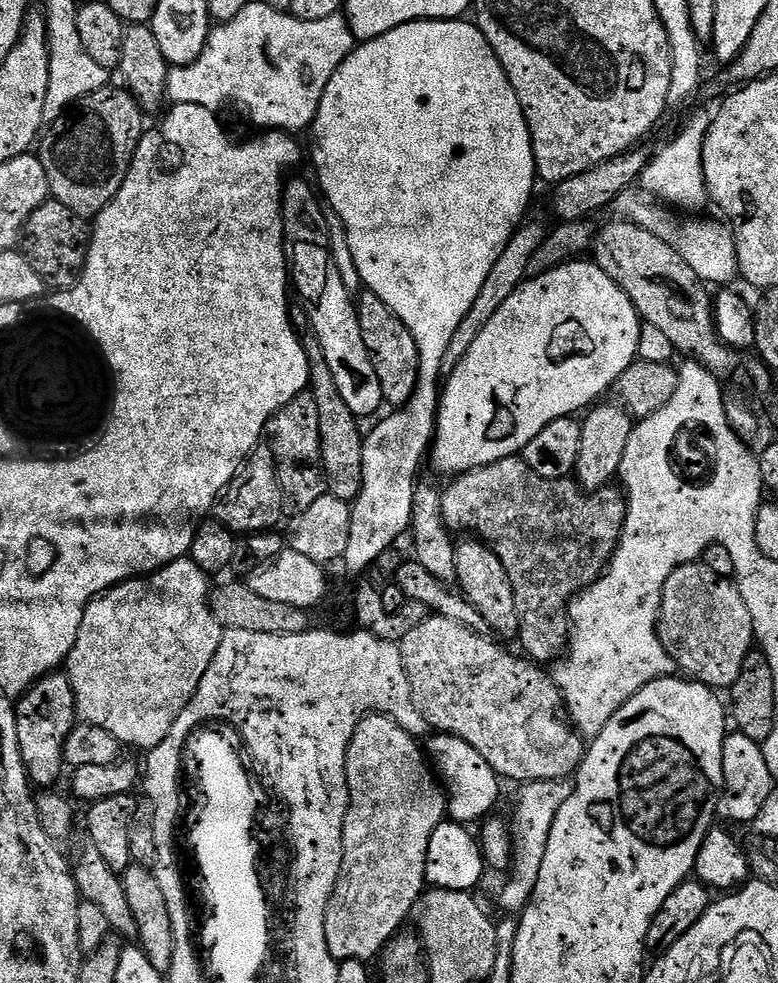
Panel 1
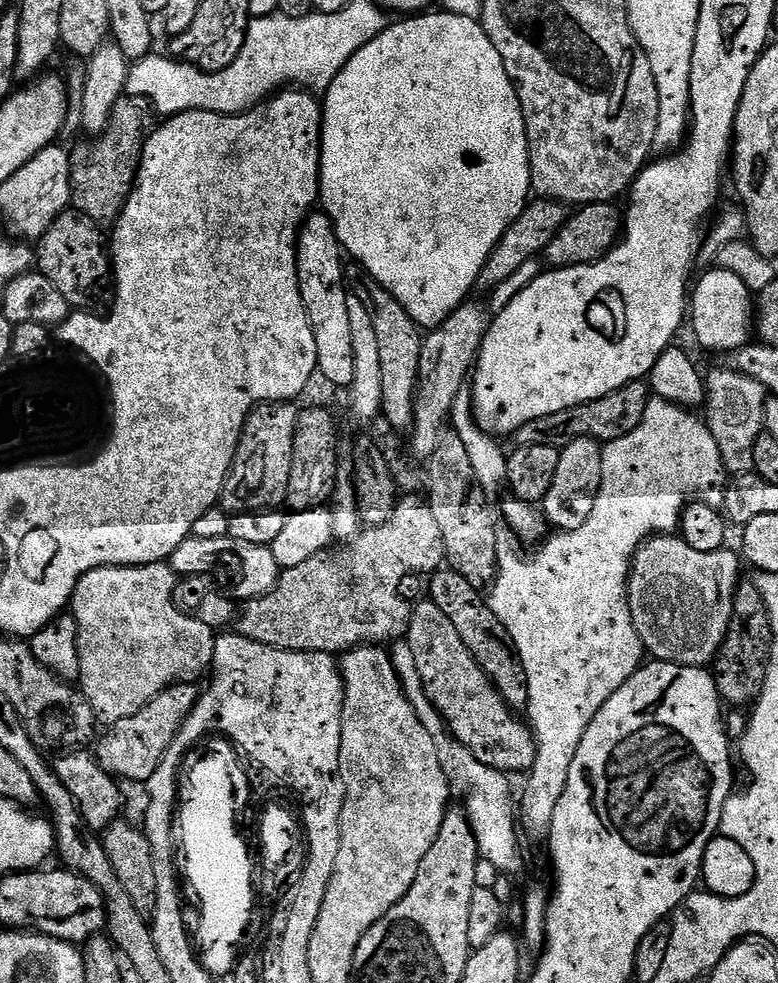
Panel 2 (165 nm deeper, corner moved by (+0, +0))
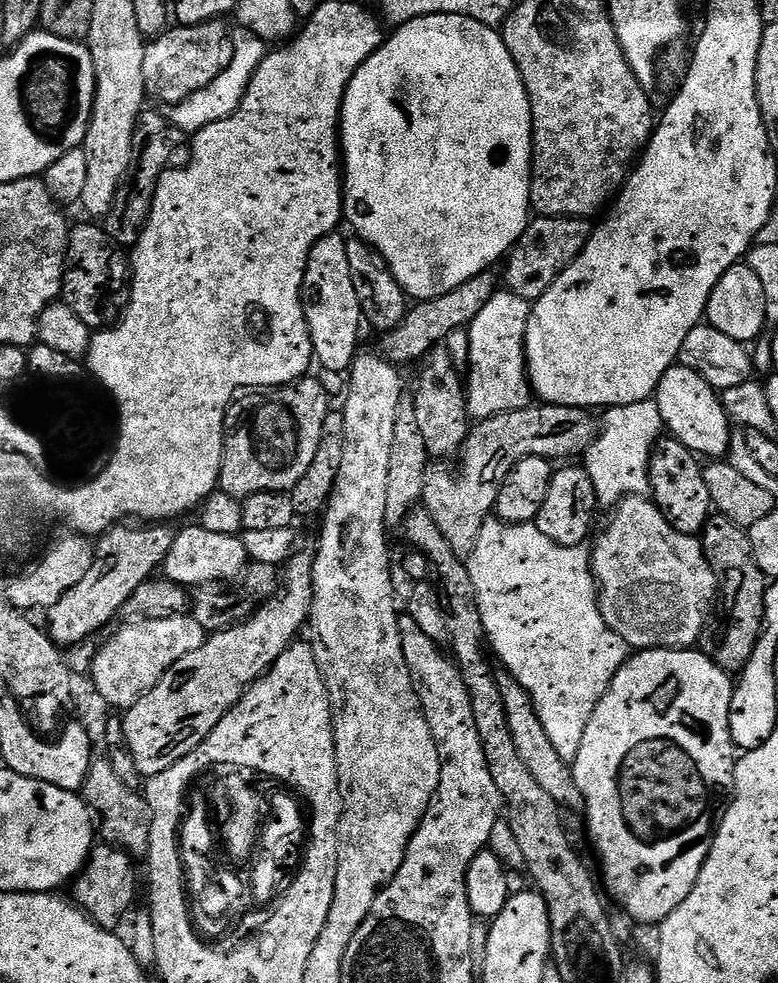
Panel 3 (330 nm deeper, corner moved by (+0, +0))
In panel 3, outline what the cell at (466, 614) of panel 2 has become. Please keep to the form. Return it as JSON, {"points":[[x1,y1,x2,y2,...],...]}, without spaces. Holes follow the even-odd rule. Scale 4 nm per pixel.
{"points":[[507,674,497,675,498,690,502,690,502,698,506,702,506,720,510,726,510,734,514,734,514,747,518,750,518,758,530,770,530,774,550,798,560,805,561,809,583,809,584,799,582,790,574,782,572,765,560,757,558,750,554,750,554,742,550,742,546,734,546,726,542,726,542,718,538,718,538,710,532,702,532,696,519,684,513,676]]}

